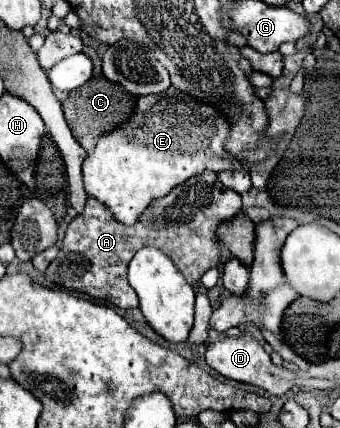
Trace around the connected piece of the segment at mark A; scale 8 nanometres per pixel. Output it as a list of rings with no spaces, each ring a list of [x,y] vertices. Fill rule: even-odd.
[[[205,171],[177,185],[165,197],[153,201],[141,215],[135,227],[127,227],[113,219],[113,215],[93,197],[87,199],[83,213],[79,213],[67,227],[63,247],[57,259],[47,267],[45,277],[63,289],[75,289],[103,299],[115,307],[129,309],[137,307],[137,293],[127,283],[127,265],[137,249],[153,245],[161,249],[175,267],[185,275],[187,283],[193,285],[201,275],[219,265],[219,223],[235,217],[241,211],[241,195],[229,191],[213,171]]]

